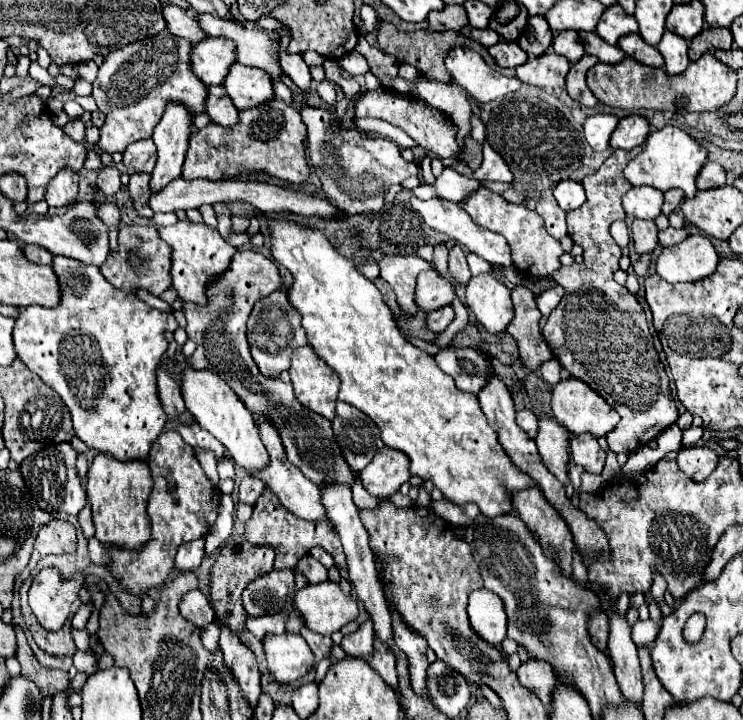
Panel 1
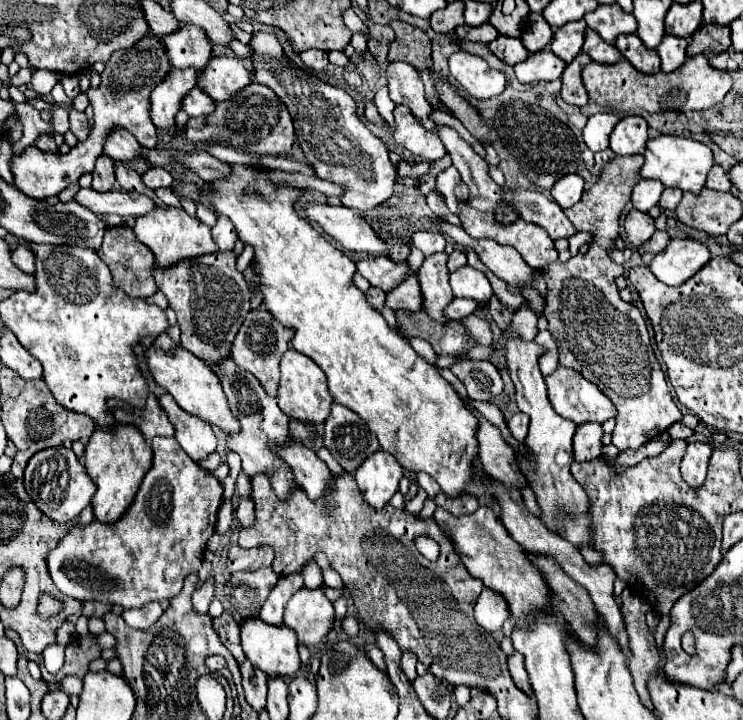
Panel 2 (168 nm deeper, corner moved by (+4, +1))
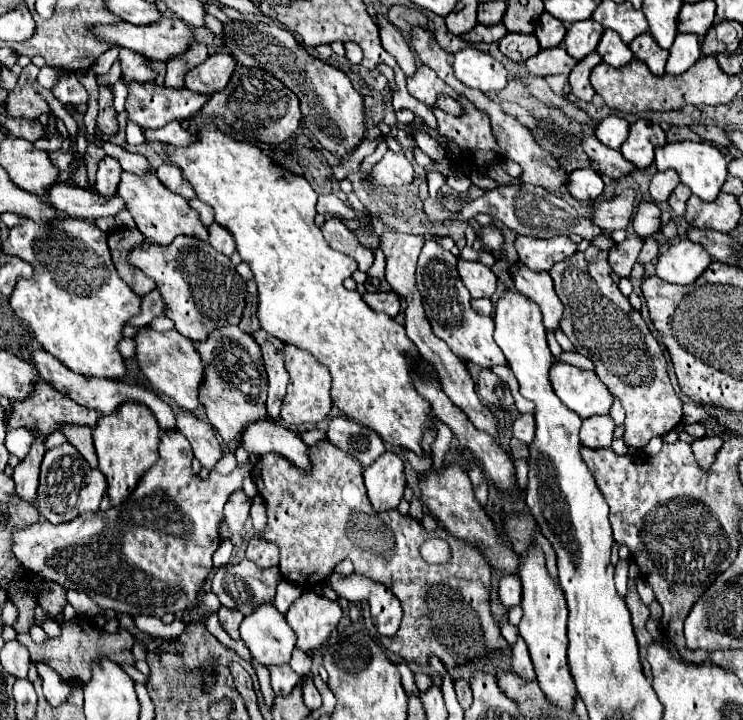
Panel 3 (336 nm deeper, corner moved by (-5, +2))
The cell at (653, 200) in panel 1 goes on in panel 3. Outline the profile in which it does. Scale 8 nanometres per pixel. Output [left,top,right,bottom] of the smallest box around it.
[649,170,679,202]

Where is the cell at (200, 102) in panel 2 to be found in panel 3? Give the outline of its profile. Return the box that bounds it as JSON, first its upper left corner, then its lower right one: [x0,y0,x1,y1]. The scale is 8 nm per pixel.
[127,84,207,128]

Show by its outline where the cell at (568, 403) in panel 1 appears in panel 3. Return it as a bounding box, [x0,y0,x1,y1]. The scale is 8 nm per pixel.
[549,364,613,418]

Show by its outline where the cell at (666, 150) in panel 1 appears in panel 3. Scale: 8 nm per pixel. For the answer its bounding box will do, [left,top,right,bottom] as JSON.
[654,140,727,202]

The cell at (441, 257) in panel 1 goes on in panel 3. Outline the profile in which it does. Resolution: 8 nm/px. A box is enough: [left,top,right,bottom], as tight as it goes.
[417,240,505,368]

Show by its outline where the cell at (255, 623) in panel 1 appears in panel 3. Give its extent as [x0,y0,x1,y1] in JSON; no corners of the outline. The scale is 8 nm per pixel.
[273,580,303,614]

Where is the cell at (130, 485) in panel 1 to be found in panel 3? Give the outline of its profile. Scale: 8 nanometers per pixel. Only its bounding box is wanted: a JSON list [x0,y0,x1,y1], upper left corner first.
[93,404,159,506]

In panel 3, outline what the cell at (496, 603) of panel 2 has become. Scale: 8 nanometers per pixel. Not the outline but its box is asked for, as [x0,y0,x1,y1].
[499,574,521,610]

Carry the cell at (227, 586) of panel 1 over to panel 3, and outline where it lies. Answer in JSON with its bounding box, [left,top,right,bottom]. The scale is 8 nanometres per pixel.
[245,538,279,568]

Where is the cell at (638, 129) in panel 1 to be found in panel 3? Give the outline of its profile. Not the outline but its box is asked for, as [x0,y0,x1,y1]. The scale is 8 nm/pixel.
[621,120,665,168]

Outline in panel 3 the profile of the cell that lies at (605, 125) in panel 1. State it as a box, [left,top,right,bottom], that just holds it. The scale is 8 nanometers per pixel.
[595,114,629,150]

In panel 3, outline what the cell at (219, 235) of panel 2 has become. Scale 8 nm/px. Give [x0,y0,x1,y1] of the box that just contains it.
[209,222,235,256]

